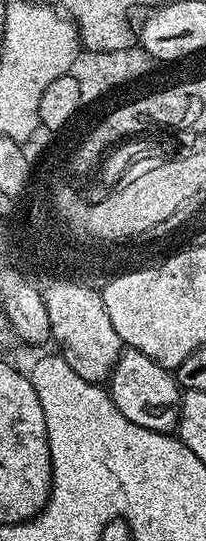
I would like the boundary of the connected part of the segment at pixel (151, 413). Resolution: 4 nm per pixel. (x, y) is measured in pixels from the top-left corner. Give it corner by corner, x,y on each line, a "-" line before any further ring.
124,348
119,354
117,363
111,368
109,392
117,411
121,411
129,423
137,423
137,427
158,433
171,433
178,426
181,396
179,384
172,370
161,367
149,359
149,355
141,355
141,351

